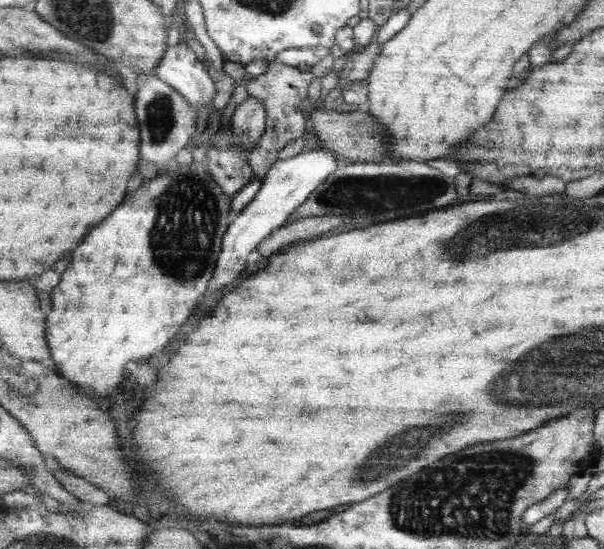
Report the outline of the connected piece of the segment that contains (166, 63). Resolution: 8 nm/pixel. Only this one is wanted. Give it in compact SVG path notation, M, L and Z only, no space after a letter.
M183 41L168 47L156 74L165 83L175 87L183 98L187 98L195 111L212 103L217 96L216 81L212 74L197 57L196 51Z

